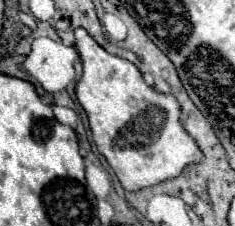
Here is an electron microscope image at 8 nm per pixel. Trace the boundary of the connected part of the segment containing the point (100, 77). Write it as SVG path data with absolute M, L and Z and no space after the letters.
M83 28L75 30L75 48L83 62L83 76L75 88L77 100L87 112L89 128L97 150L105 156L125 190L141 190L155 186L163 180L181 176L183 170L191 164L201 164L201 148L197 148L197 142L189 136L189 132L185 132L181 124L181 104L173 94L157 92L143 80L141 70L133 62L105 52Z

